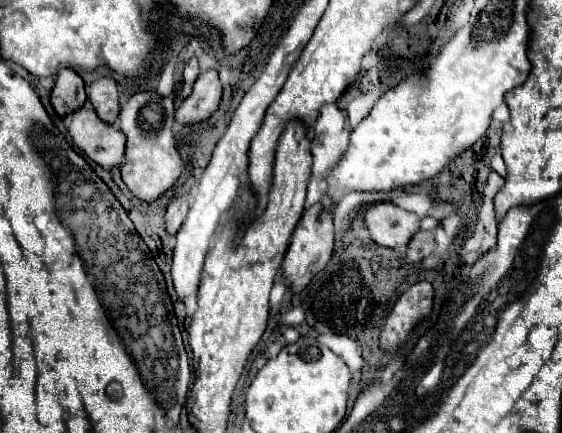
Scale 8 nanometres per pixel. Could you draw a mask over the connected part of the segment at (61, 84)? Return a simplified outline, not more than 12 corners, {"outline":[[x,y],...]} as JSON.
{"outline":[[61,69],[51,103],[61,117],[87,101],[83,79]]}

